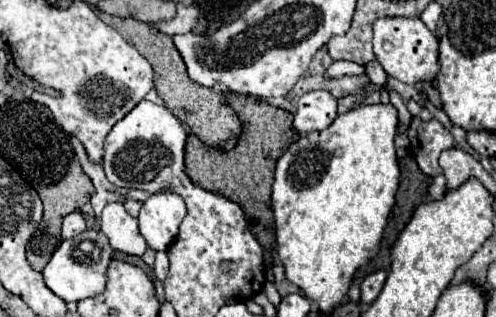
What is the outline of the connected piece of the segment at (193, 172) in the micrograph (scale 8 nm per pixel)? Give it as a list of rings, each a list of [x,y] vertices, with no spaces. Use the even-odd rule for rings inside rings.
[[[226,92],[228,104],[234,108],[238,118],[242,120],[242,136],[234,150],[220,152],[208,148],[196,136],[188,136],[186,142],[186,174],[192,178],[194,184],[202,186],[208,192],[222,194],[234,202],[238,202],[246,214],[246,220],[256,228],[250,228],[252,234],[258,238],[266,254],[274,250],[274,212],[272,212],[272,182],[274,182],[274,168],[276,160],[286,152],[286,148],[296,142],[300,136],[292,126],[294,114],[284,112],[282,108],[270,106],[266,100]]]

